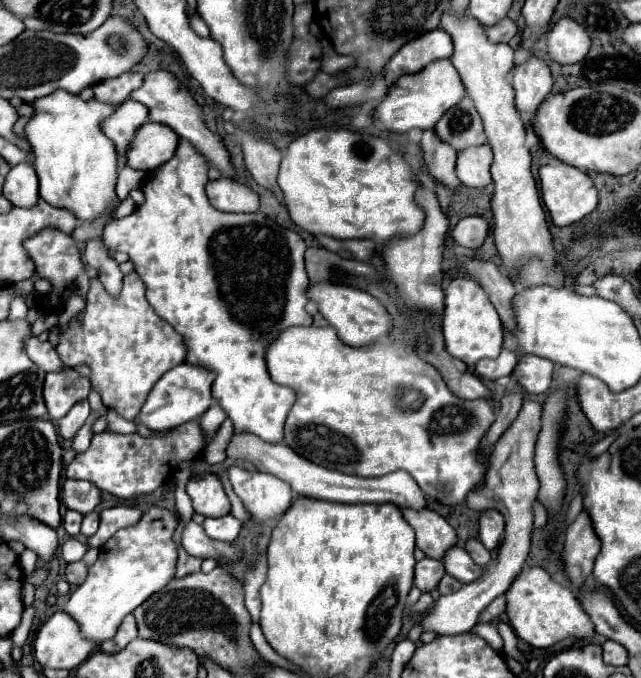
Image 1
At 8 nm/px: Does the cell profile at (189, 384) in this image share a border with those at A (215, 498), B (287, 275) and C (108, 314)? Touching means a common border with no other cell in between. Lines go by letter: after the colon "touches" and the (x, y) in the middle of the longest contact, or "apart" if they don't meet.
A: apart
B: touches (212, 380)
C: touches (153, 386)

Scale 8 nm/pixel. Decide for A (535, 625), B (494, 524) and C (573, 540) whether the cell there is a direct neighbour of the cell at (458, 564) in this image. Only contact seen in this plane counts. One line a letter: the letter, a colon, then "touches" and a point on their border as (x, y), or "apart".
A: apart
B: apart
C: apart

